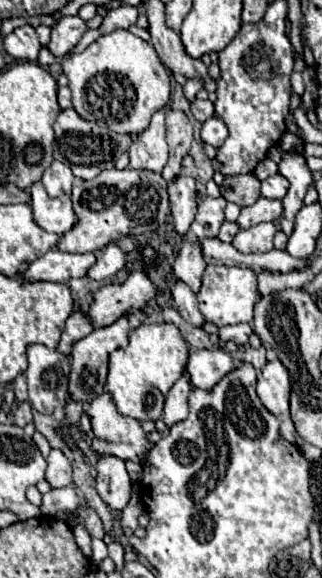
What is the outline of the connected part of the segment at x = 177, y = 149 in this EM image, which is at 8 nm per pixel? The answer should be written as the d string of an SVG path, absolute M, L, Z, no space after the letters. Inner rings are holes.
M170 111L166 115L166 141L170 145L170 159L162 171L166 181L174 181L182 171L182 159L192 145L192 125L182 111Z

